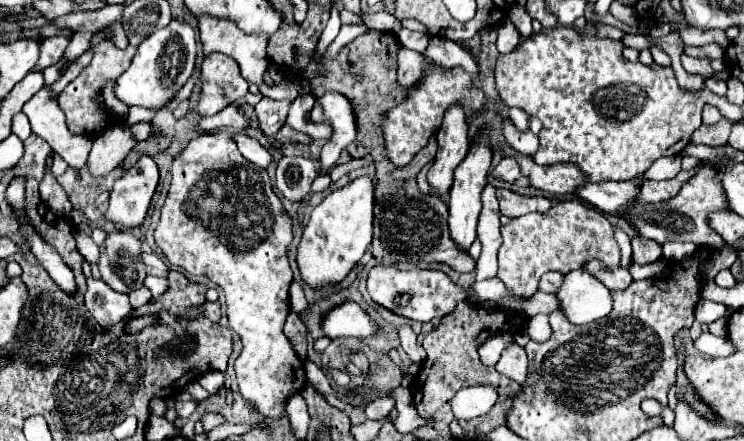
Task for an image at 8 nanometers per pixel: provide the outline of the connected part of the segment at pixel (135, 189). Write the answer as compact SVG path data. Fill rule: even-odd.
M142 156L128 172L124 172L110 190L106 220L122 230L142 226L146 220L152 196L156 192L160 172L150 156Z

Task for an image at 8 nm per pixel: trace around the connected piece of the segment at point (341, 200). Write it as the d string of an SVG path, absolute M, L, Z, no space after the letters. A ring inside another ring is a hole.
M360 176L354 182L330 192L310 216L304 228L302 242L298 244L298 268L302 280L310 286L326 286L346 278L354 264L364 256L372 242L374 230L374 204L376 204L376 180Z

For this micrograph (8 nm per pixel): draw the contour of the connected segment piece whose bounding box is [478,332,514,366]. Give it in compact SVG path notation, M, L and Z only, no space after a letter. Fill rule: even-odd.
M506 332L506 334L494 334L492 338L488 338L488 340L478 348L482 364L494 366L494 364L498 362L498 358L502 356L502 352L504 352L510 344L514 344L514 336L508 334L508 332Z

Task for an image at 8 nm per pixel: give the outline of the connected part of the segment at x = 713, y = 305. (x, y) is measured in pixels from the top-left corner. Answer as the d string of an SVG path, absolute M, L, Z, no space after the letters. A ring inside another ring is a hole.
M704 300L704 302L700 302L700 310L696 312L696 320L710 324L710 322L714 322L714 320L724 318L726 312L728 312L728 306L726 306L726 304L718 304L718 302L708 302L708 300Z

